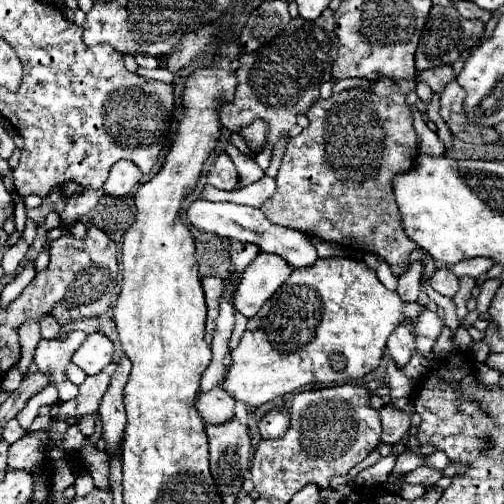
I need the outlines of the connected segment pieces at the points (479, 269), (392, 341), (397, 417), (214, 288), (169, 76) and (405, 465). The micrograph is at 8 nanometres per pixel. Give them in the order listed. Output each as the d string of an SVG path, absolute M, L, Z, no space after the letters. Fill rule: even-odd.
M476 258L476 260L466 260L466 262L458 262L458 264L452 264L452 266L446 266L450 272L454 272L458 278L462 276L472 276L472 278L478 278L482 276L488 268L492 266L492 262L484 262L482 258Z
M410 324L398 326L390 334L390 338L388 338L388 350L390 350L390 356L394 358L394 362L398 366L406 366L410 362L410 358L416 354L416 346L414 346Z
M384 406L380 410L380 418L382 418L382 442L390 446L398 444L410 428L410 418L398 412L394 406Z
M202 278L202 288L204 288L204 296L206 296L206 306L208 306L208 320L206 320L206 332L214 334L214 326L216 326L216 318L218 318L218 302L220 302L220 294L222 294L222 278Z
M138 68L136 74L144 76L144 78L152 78L152 80L160 80L160 82L174 82L174 74L168 68L156 68L156 70L146 70L146 68Z
M402 452L398 456L398 460L396 460L396 466L392 470L392 476L402 476L406 472L412 472L418 466L422 466L422 458L418 454L414 454L414 452Z

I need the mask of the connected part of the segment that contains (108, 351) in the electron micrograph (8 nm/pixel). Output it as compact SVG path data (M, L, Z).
M102 332L88 334L72 356L72 362L80 366L86 374L102 372L112 360L114 360L114 344Z

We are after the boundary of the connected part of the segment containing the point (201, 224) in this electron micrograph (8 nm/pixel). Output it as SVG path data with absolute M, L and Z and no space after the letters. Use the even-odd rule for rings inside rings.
M194 200L184 216L186 216L188 224L192 224L200 232L210 232L210 234L218 234L218 236L224 236L224 238L236 238L236 240L242 240L242 242L258 244L262 252L280 254L294 268L310 266L318 258L316 248L310 242L308 234L304 234L302 230L296 230L296 228L284 228L284 226L276 226L276 224L268 222L268 218L262 214L262 210L254 208L254 206L244 206L244 204L234 204L234 202Z

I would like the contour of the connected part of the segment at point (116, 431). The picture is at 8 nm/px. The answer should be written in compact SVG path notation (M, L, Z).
M122 356L118 362L118 370L116 376L112 376L110 380L110 388L104 394L100 408L98 408L98 416L102 420L102 438L106 442L106 456L108 460L118 456L120 444L124 440L124 430L126 430L126 412L124 412L124 404L122 404L122 396L124 396L124 386L128 382L132 370L132 362Z

